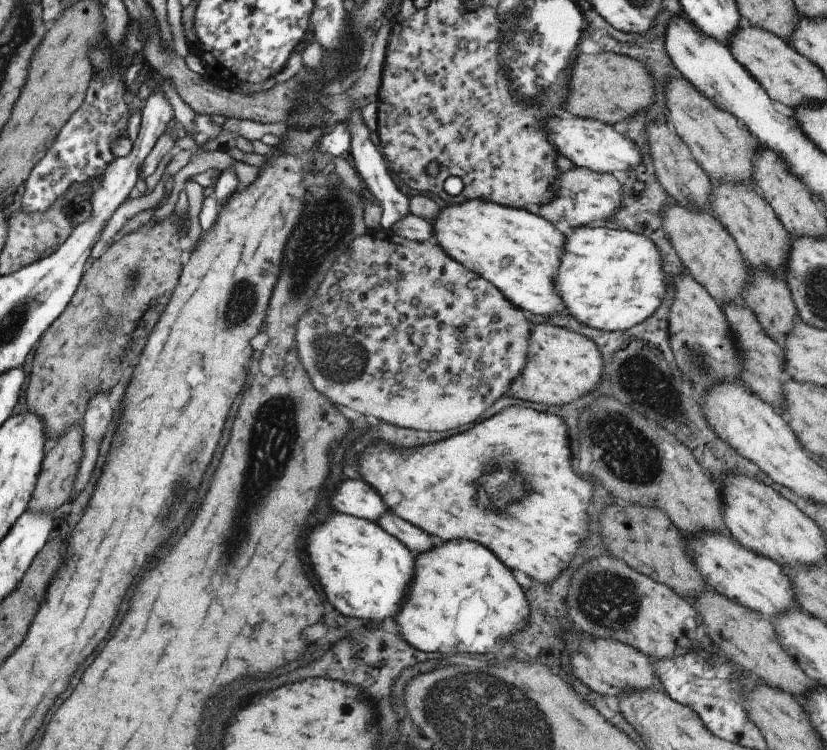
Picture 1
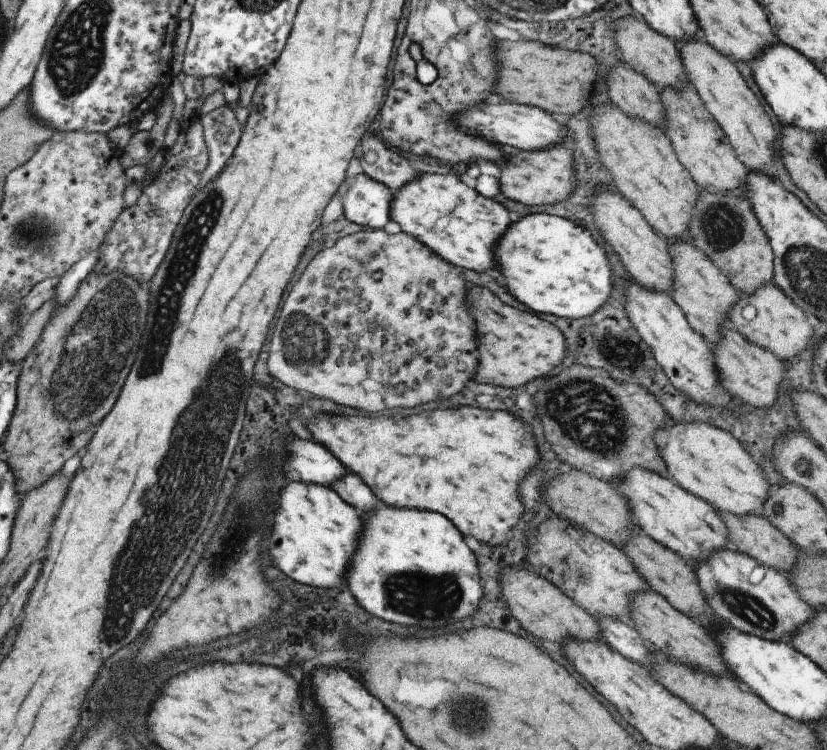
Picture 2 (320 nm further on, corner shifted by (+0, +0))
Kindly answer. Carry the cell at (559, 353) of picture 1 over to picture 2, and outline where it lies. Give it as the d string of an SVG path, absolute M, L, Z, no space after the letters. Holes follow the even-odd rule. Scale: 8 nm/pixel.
M467 285L469 312L477 330L479 364L472 381L479 384L509 388L529 384L529 380L545 379L561 363L565 354L561 332L527 310L517 310L500 302L487 288Z

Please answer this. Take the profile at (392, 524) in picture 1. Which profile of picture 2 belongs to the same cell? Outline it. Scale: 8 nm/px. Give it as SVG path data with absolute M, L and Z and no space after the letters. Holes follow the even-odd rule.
M345 474L341 478L337 478L337 482L331 484L331 489L339 494L341 500L345 500L347 504L355 506L356 510L361 510L361 518L365 520L365 516L369 512L373 512L375 506L375 496L371 494L371 490L355 476L355 474ZM367 512L367 514L365 514Z

